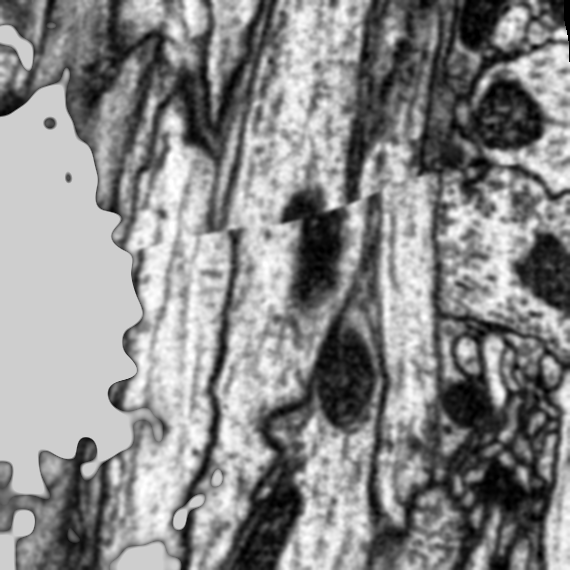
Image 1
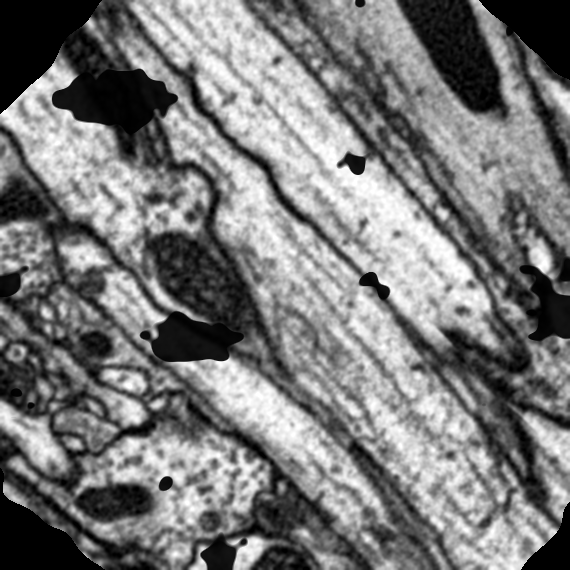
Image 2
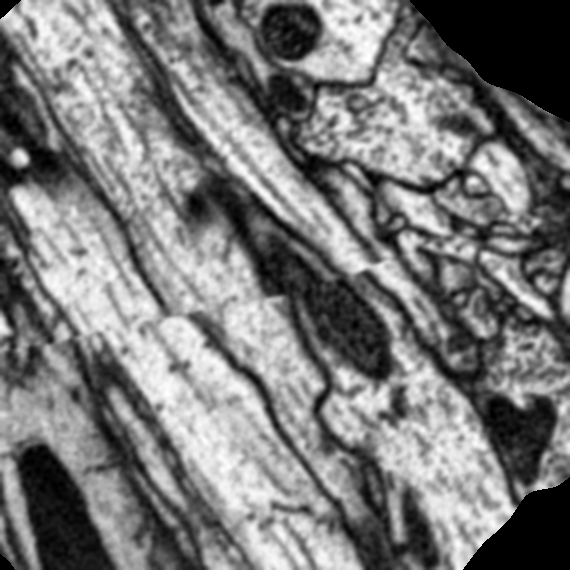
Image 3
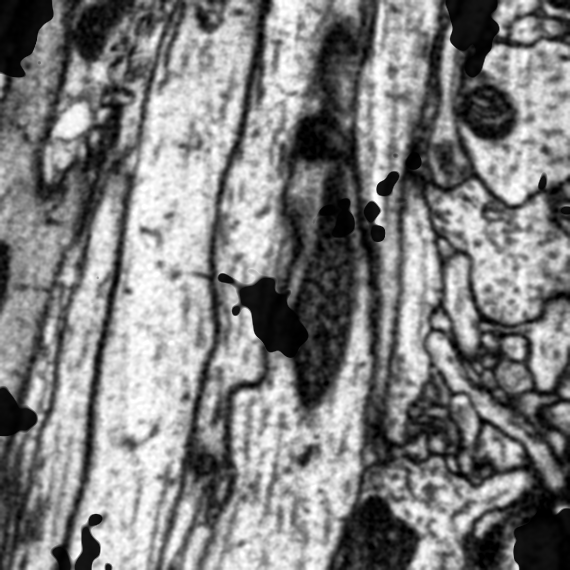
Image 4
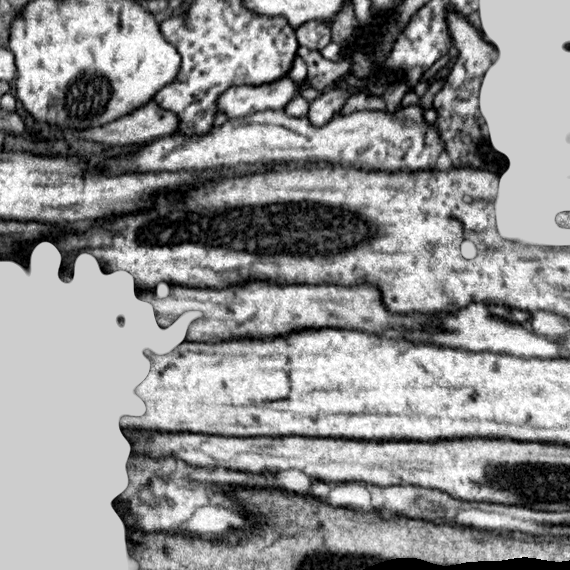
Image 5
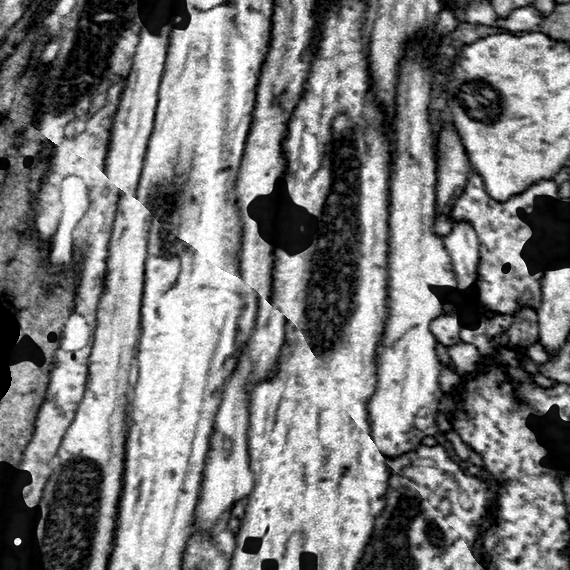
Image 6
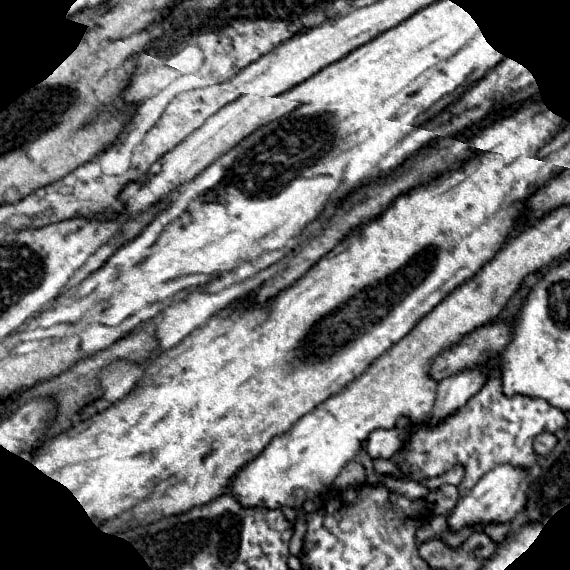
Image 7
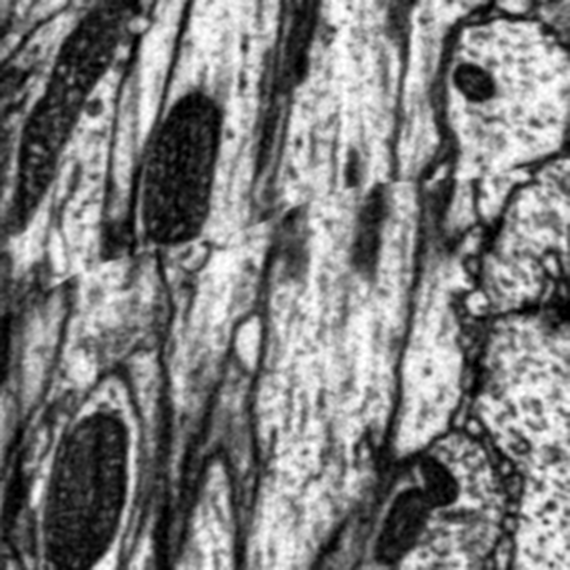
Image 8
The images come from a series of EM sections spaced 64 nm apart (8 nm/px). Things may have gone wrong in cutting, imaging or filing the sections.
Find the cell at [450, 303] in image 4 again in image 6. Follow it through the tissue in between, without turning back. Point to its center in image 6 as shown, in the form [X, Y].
[462, 246]

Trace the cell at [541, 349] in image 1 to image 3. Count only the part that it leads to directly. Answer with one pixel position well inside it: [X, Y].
[489, 212]

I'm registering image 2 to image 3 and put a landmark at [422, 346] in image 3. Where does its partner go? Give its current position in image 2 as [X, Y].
[129, 273]

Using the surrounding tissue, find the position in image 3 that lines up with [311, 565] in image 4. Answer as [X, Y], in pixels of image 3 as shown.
[485, 481]

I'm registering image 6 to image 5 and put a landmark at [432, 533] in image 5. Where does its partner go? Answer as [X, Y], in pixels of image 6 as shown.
[30, 409]

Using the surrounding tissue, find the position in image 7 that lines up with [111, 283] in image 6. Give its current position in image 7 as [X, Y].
[177, 152]

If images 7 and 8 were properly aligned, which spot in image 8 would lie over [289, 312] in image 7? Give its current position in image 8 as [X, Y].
[319, 278]

